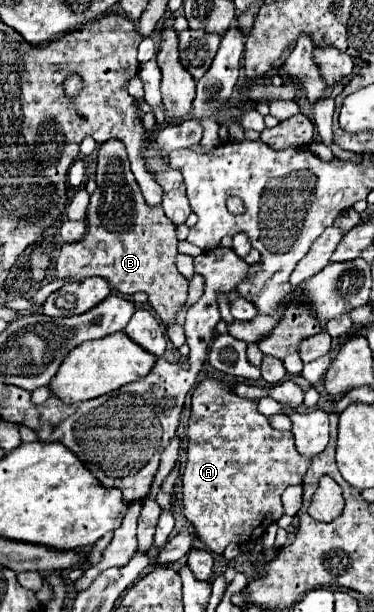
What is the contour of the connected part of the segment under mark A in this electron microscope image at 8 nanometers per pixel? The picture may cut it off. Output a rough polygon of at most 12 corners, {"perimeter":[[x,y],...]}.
{"perimeter":[[192,396],[184,516],[224,554],[280,520],[310,460],[254,400]]}

